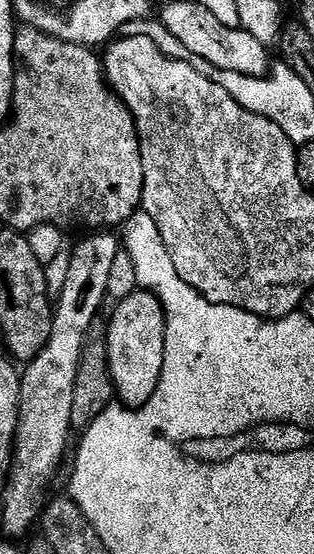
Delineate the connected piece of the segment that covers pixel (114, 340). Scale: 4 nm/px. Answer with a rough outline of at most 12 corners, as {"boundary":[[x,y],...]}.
{"boundary":[[138,290],[107,331],[113,391],[136,410],[159,386],[165,305]]}

